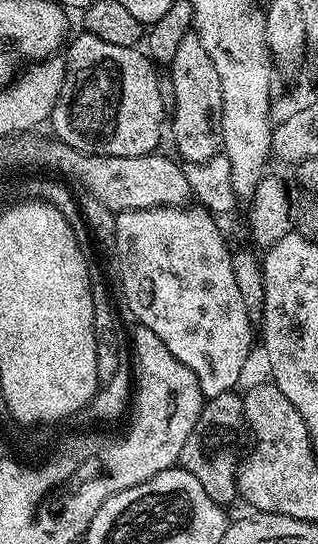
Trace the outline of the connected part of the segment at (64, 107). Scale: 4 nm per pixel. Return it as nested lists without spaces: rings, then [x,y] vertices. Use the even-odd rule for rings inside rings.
[[[86,32],[79,34],[63,54],[65,79],[51,115],[56,141],[66,142],[84,154],[154,153],[160,147],[161,121],[167,118],[167,102],[161,99],[154,63],[140,49],[107,44]]]

